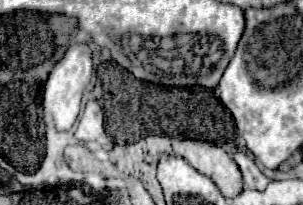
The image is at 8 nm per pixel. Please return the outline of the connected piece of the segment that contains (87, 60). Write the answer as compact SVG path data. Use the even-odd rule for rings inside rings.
M88 45L68 47L64 57L50 71L46 85L44 85L44 93L42 93L42 109L44 109L44 119L52 121L58 131L70 131L72 125L76 123L82 93L84 93L90 77L92 77L92 51L88 49Z

